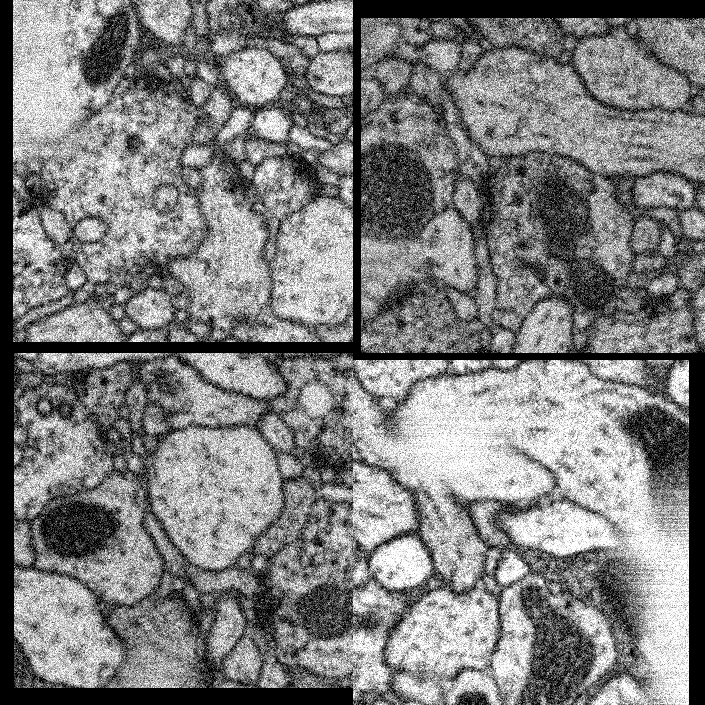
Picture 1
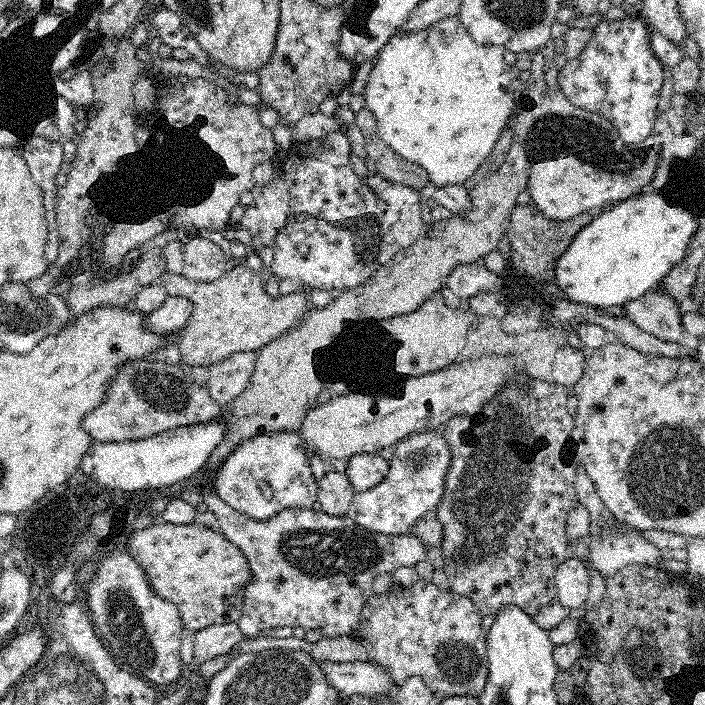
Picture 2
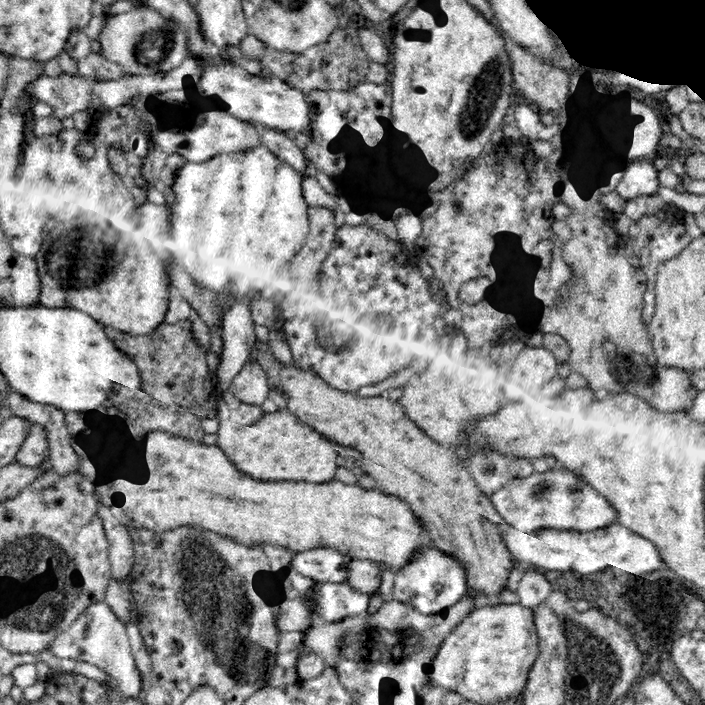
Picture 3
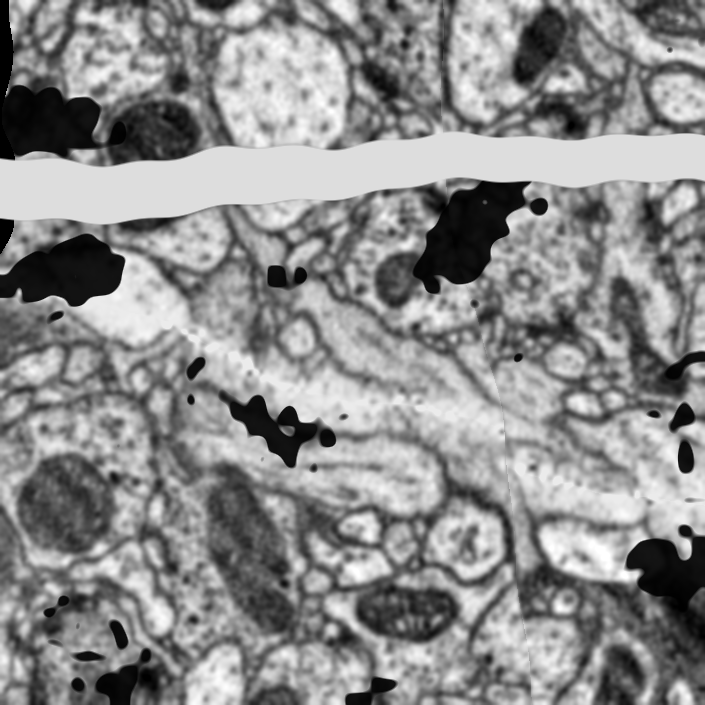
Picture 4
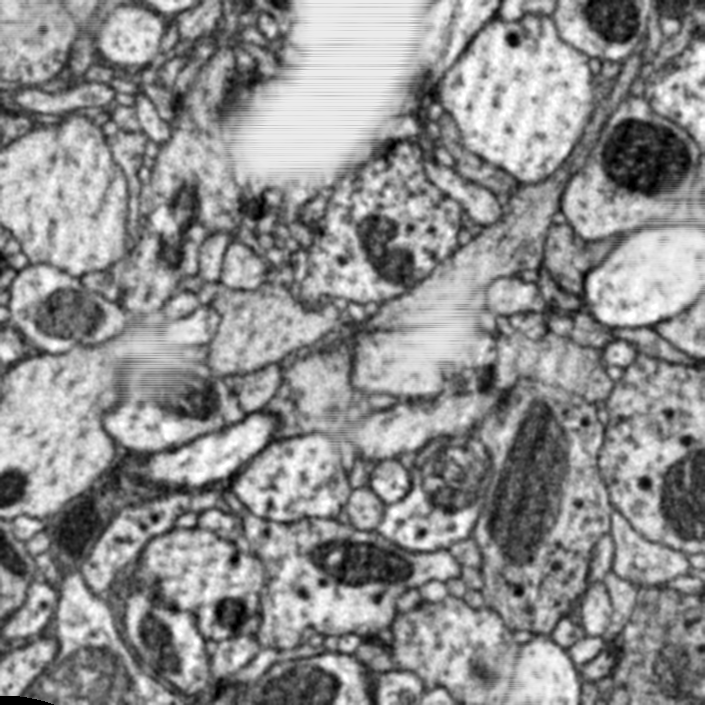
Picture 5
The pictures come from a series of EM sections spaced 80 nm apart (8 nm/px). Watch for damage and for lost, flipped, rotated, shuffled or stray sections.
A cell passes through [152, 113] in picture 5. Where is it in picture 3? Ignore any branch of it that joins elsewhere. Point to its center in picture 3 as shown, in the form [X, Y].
[640, 179]

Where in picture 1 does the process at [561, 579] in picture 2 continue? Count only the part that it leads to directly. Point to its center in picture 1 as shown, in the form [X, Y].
[444, 248]

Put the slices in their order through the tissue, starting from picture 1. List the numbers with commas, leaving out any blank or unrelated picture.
1, 3, 4, 2, 5

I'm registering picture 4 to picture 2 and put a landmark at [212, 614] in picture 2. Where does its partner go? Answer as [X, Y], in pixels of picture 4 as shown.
[521, 677]

